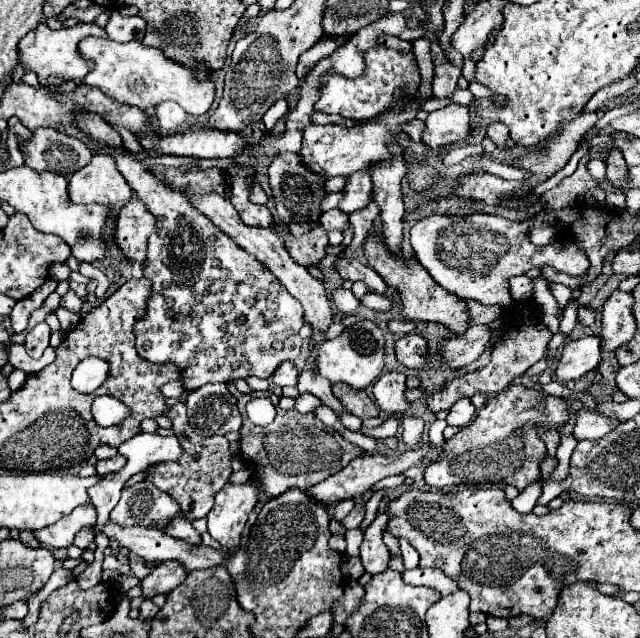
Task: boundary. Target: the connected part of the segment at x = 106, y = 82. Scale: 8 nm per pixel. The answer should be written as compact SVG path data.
M87 36L79 42L79 54L93 62L93 70L83 78L83 82L89 88L99 88L103 94L111 96L121 104L129 104L145 110L163 100L173 100L185 112L195 116L205 114L213 104L215 86L203 66L197 68L181 66L165 58L159 48L141 46L135 39L121 44L111 38Z

